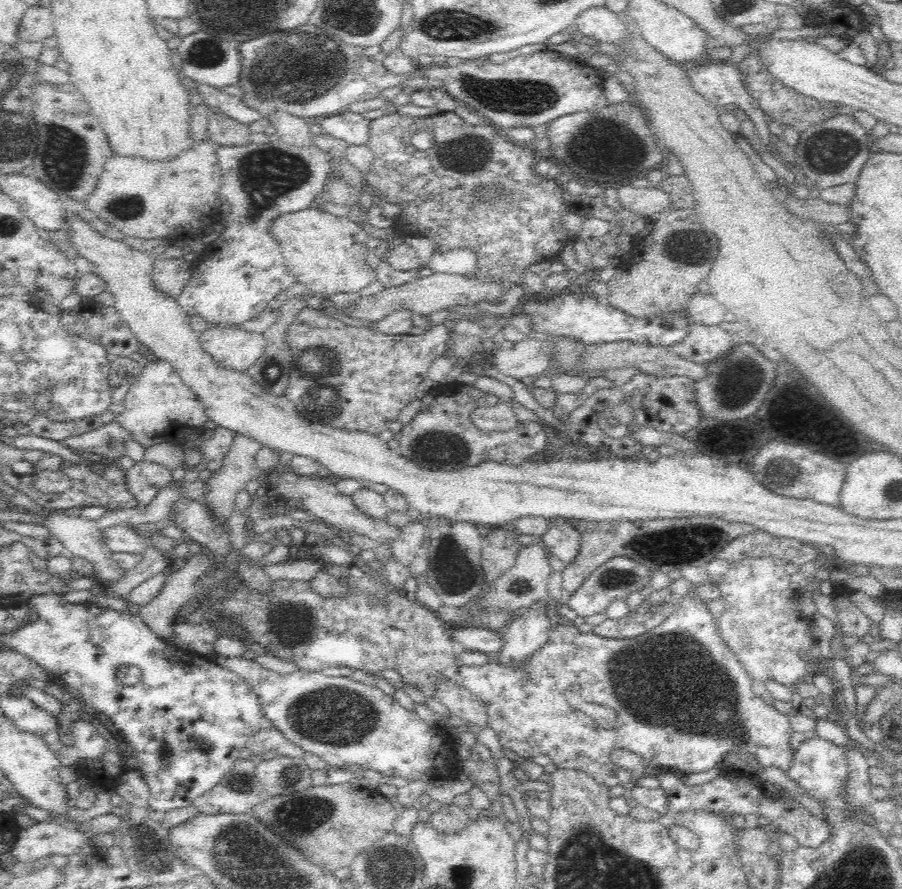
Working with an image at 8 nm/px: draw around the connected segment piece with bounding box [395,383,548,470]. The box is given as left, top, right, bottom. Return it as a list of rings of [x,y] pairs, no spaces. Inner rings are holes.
[[[446,383],[445,388],[441,385],[434,388],[421,400],[421,411],[396,434],[399,453],[432,470],[460,470],[464,466],[476,466],[484,460],[520,464],[520,460],[525,462],[528,458],[540,456],[548,439],[544,423],[540,420],[517,421],[516,426],[510,430],[480,430],[470,417],[475,407],[487,406],[485,400],[490,400],[489,406],[500,401],[498,397],[488,398],[481,390],[470,385],[449,386]]]

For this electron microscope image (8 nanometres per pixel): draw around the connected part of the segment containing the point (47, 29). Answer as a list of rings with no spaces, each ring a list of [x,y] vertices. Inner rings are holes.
[[[28,8],[17,31],[17,43],[42,42],[54,35],[54,16],[50,8]]]

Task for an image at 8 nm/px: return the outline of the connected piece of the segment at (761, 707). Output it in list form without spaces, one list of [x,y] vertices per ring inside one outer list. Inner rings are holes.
[[[691,585],[688,588],[688,592],[674,604],[670,609],[671,615],[664,621],[662,626],[652,630],[644,636],[634,638],[634,640],[621,640],[601,638],[593,633],[582,633],[578,630],[578,627],[573,622],[564,621],[561,624],[555,624],[554,628],[549,634],[549,640],[542,646],[537,652],[534,652],[526,662],[522,662],[522,666],[504,666],[498,663],[486,663],[484,666],[466,666],[465,664],[459,664],[458,662],[458,675],[457,678],[460,683],[470,689],[480,700],[485,704],[487,714],[487,724],[495,730],[499,736],[499,742],[504,751],[510,754],[513,758],[522,759],[535,757],[542,752],[550,754],[552,762],[557,768],[582,770],[586,771],[596,782],[605,785],[608,788],[622,785],[627,790],[631,790],[637,786],[637,779],[630,773],[630,771],[624,768],[617,767],[610,760],[610,754],[616,748],[628,748],[632,752],[636,752],[640,756],[644,757],[647,764],[653,764],[653,766],[663,766],[667,768],[668,772],[675,770],[681,770],[685,773],[697,773],[704,770],[710,770],[714,768],[718,762],[721,762],[721,755],[726,752],[736,752],[742,754],[744,752],[751,752],[759,760],[760,766],[777,766],[784,771],[787,771],[794,762],[796,749],[792,748],[790,744],[790,737],[793,734],[793,730],[790,724],[790,714],[786,711],[778,711],[772,705],[766,703],[766,698],[760,695],[757,690],[757,684],[749,675],[749,672],[744,665],[740,662],[737,656],[732,654],[732,650],[728,648],[728,644],[720,638],[720,632],[718,632],[717,618],[712,615],[707,607],[708,601],[702,599],[697,590],[698,585]],[[578,682],[581,686],[581,694],[586,702],[592,702],[594,704],[600,704],[604,707],[609,707],[618,715],[617,725],[610,730],[606,730],[600,721],[597,721],[594,717],[572,708],[568,704],[565,690],[572,683]]]

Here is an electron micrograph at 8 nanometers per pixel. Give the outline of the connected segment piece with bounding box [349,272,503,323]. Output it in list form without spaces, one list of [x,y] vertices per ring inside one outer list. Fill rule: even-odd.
[[[449,272],[432,273],[429,276],[417,277],[410,283],[402,286],[387,287],[384,291],[376,293],[376,296],[363,296],[362,300],[349,310],[353,321],[368,320],[377,323],[389,314],[401,309],[410,309],[418,314],[432,314],[440,310],[456,306],[469,305],[474,302],[487,300],[496,304],[502,298],[502,287],[496,283],[483,283],[473,276],[462,276],[461,274],[450,274]]]

